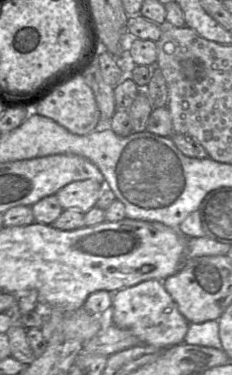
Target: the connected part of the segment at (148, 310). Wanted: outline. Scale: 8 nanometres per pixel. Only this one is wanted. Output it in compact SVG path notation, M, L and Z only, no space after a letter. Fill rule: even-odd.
M146 280L113 293L110 324L136 335L142 344L168 348L183 343L189 323L160 280Z

